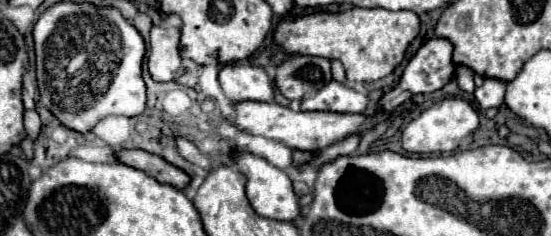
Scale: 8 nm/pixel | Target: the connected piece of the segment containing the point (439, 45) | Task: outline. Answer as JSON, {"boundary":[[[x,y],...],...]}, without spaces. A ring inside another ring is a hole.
{"boundary":[[[431,39],[431,41],[423,43],[421,49],[415,53],[415,57],[407,63],[399,85],[393,91],[389,91],[389,93],[383,95],[383,99],[379,101],[379,109],[381,111],[395,111],[401,103],[405,103],[407,99],[411,99],[413,95],[433,93],[433,91],[441,89],[445,83],[449,83],[449,79],[455,73],[455,65],[451,63],[451,53],[453,53],[453,47],[445,39]]]}

